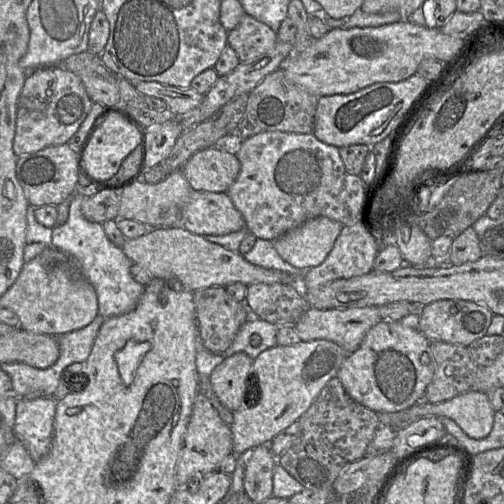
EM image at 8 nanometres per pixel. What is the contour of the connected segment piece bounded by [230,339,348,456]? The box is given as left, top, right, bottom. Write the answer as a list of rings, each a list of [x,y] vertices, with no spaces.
[[[313,340],[299,342],[294,345],[276,345],[263,351],[253,360],[251,378],[259,377],[259,389],[256,389],[252,398],[236,411],[232,412],[233,422],[230,425],[232,436],[232,454],[245,455],[259,445],[269,445],[272,439],[281,431],[297,421],[311,406],[329,380],[336,377],[343,361],[348,355],[336,343],[329,340]]]

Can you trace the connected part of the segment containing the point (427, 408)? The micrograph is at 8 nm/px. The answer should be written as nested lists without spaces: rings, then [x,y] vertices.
[[[469,390],[461,393],[447,401],[440,403],[429,403],[425,400],[418,401],[412,407],[399,412],[376,412],[380,425],[389,425],[391,427],[403,427],[425,417],[438,416],[447,417],[453,420],[470,437],[482,439],[491,432],[494,422],[495,410],[493,409],[487,394],[480,391]]]

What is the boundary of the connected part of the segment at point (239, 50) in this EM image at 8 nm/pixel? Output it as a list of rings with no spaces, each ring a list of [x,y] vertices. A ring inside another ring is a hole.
[[[245,13],[235,28],[228,32],[227,45],[232,47],[241,62],[251,62],[268,53],[277,42],[277,34],[269,26]]]

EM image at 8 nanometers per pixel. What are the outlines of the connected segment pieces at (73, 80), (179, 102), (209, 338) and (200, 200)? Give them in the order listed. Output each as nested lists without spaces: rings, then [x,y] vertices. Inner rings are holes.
[[[43,67],[29,71],[17,106],[13,150],[17,157],[35,153],[49,146],[66,144],[91,110],[93,101],[82,80],[60,67]]]
[[[139,81],[132,84],[143,96],[154,96],[164,100],[169,110],[179,118],[199,106],[203,100],[203,94],[198,93],[191,87],[179,88],[159,82],[146,81]]]
[[[210,287],[193,292],[199,342],[210,352],[224,352],[242,325],[250,319],[245,302],[233,300],[225,287]]]
[[[194,191],[182,209],[181,227],[200,235],[226,235],[246,228],[227,193]]]

